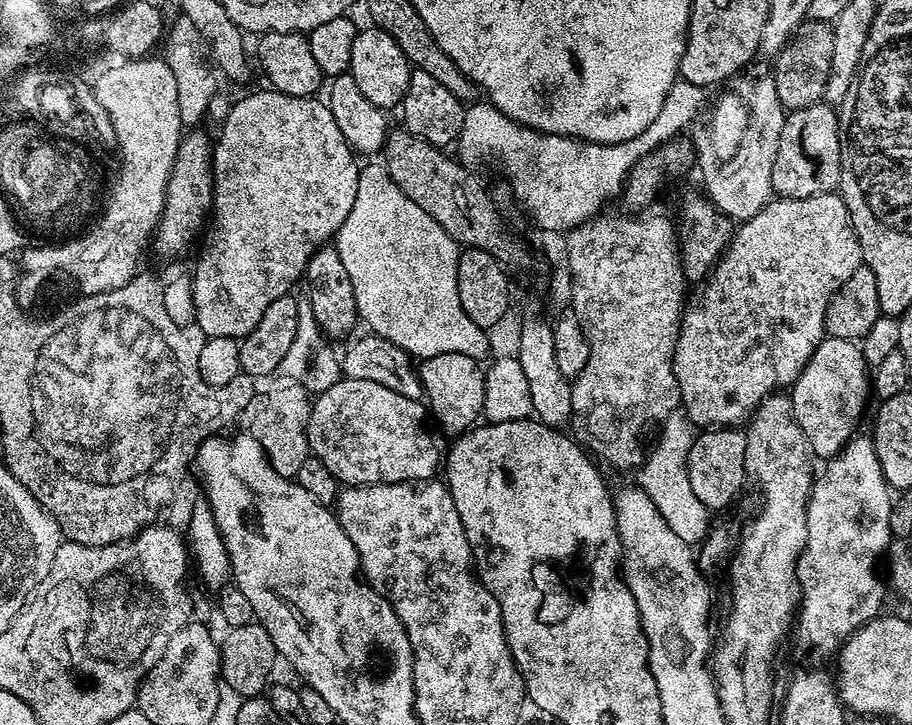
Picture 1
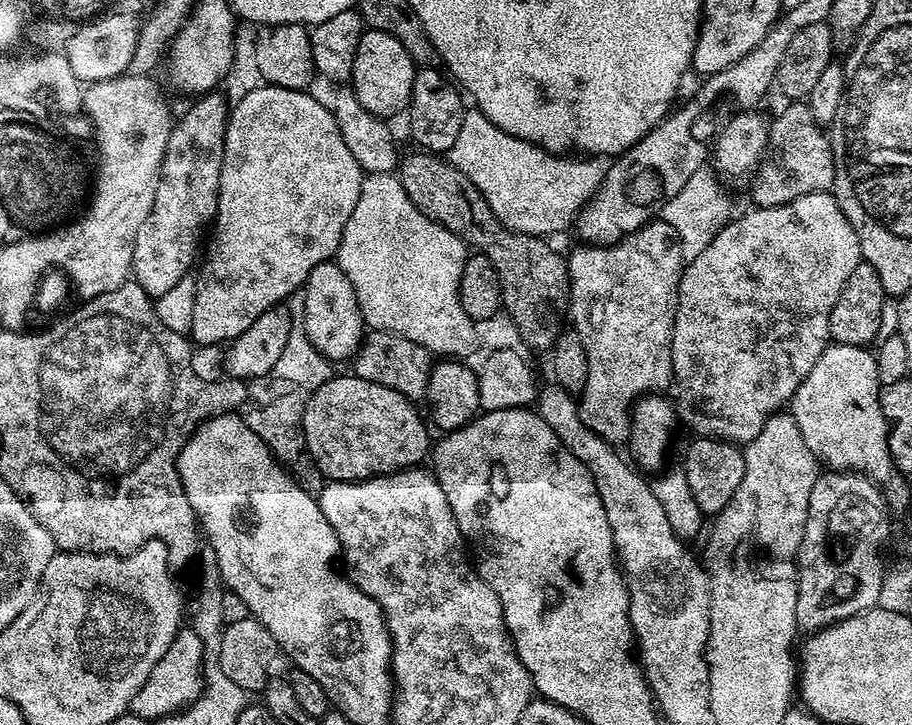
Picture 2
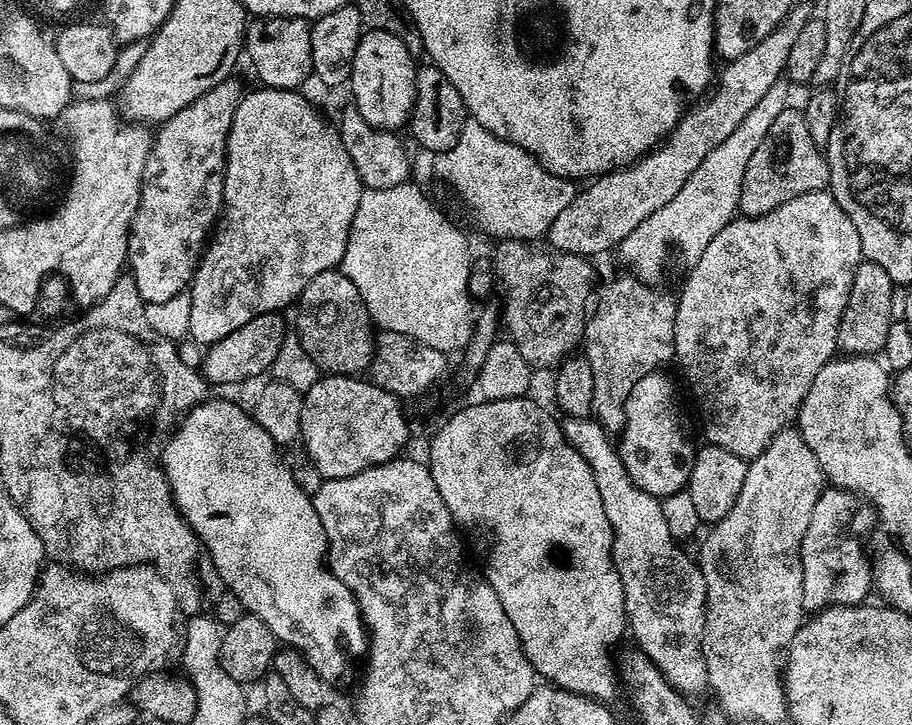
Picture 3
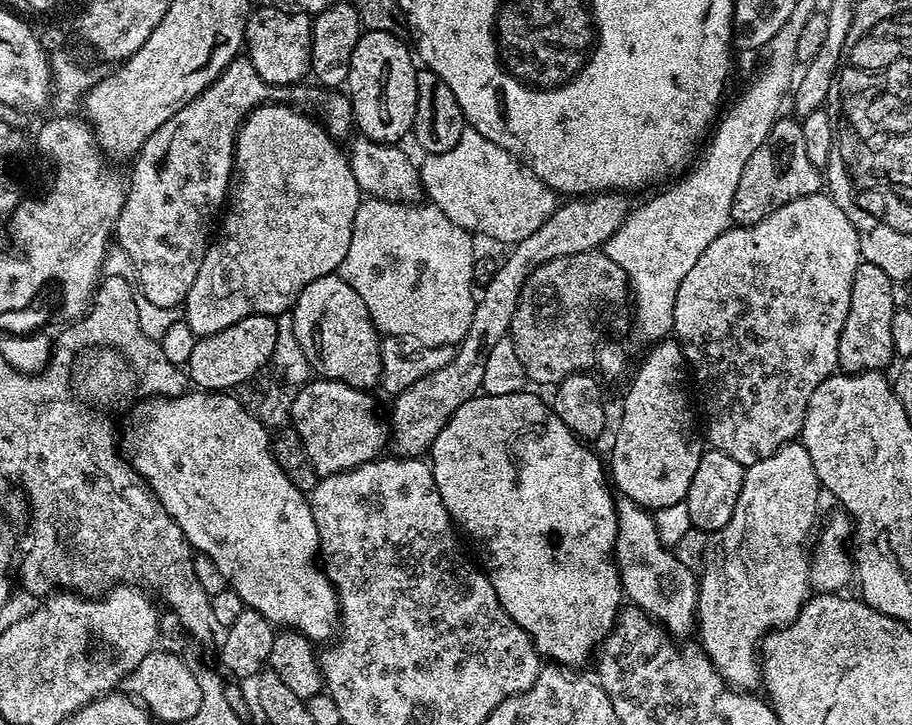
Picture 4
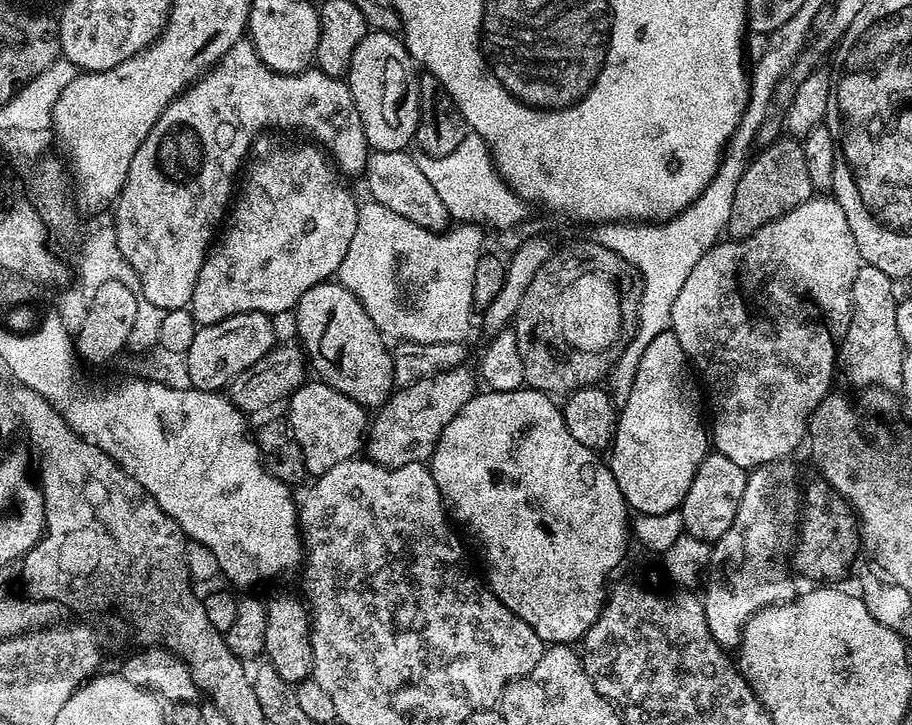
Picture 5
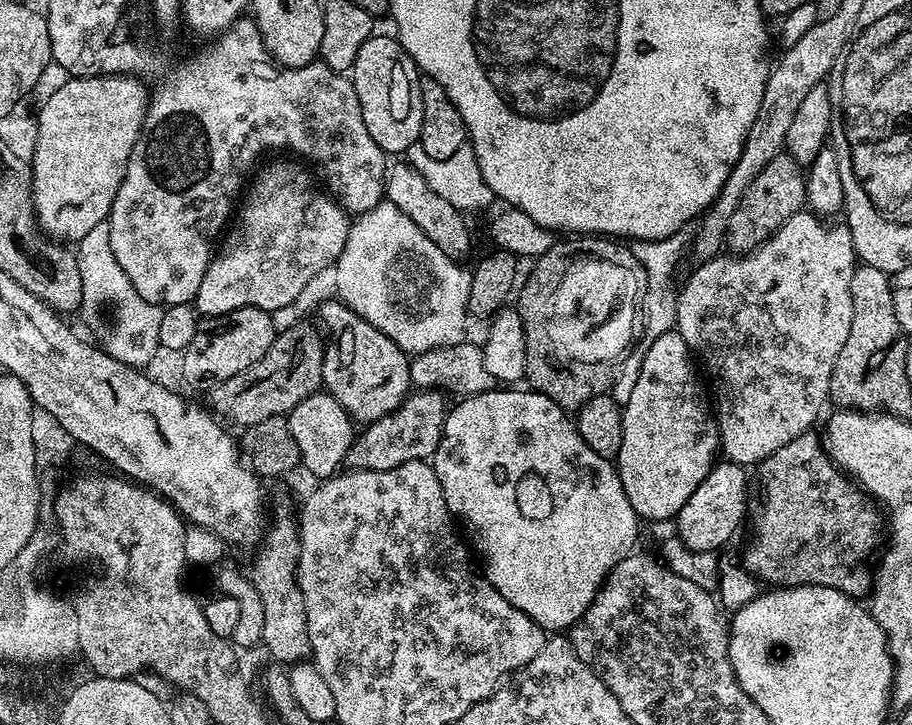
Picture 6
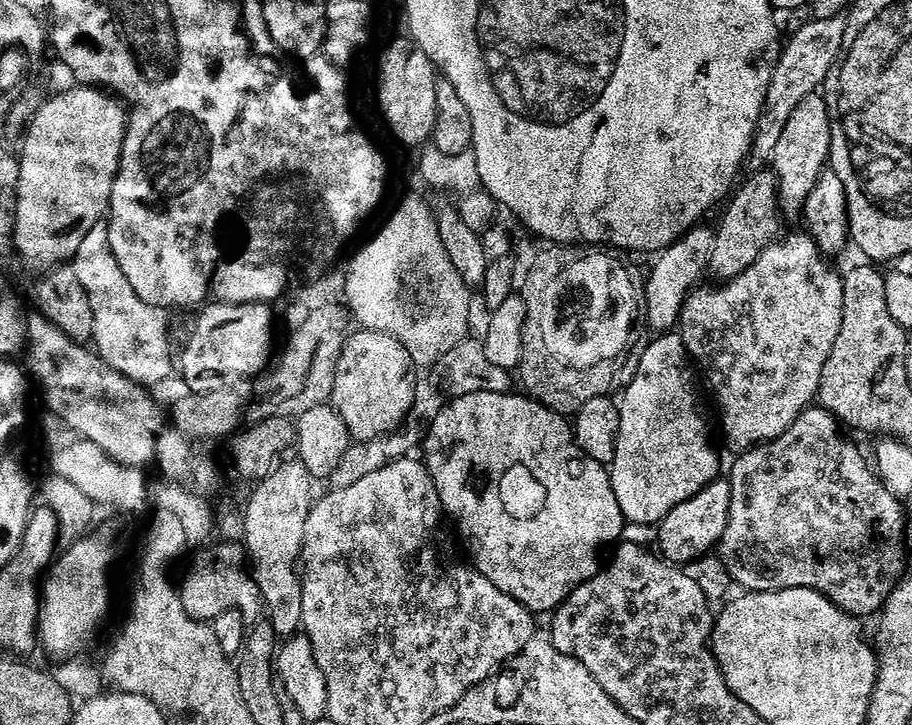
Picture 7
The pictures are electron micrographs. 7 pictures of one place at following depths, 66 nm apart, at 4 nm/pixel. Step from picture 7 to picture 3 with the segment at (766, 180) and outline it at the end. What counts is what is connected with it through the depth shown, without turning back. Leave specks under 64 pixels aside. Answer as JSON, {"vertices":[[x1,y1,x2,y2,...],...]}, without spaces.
{"vertices":[[789,106,782,110,782,114,778,114,778,118,774,118,770,134,762,138,758,150,754,150,754,154,750,154,750,162,746,162,738,212,740,216,761,216,782,206,782,202,790,202,790,198,823,192,828,187,828,162,825,153,821,145,810,138,803,111,799,107]]}

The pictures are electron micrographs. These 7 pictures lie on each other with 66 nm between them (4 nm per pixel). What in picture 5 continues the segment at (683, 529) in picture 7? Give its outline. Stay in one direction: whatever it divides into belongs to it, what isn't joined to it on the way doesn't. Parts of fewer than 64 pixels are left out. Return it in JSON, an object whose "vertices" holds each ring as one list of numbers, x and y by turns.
{"vertices":[[709,451,698,466,698,474,694,474,694,482,690,490,686,490,686,498,678,509,684,531,687,535,714,542,730,530,730,522,734,522,734,514,738,514,738,502,742,502,742,490,746,490,748,472,735,462,730,462,721,452]]}

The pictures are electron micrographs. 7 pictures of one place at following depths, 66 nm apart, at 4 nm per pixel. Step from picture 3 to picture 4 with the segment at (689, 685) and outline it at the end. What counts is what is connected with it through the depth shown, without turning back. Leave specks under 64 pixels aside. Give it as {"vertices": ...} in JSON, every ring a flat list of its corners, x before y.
{"vertices":[[616,500,616,571,623,595,673,637,693,635,698,602,698,576,678,562,675,551,658,538,656,517,638,502]]}

